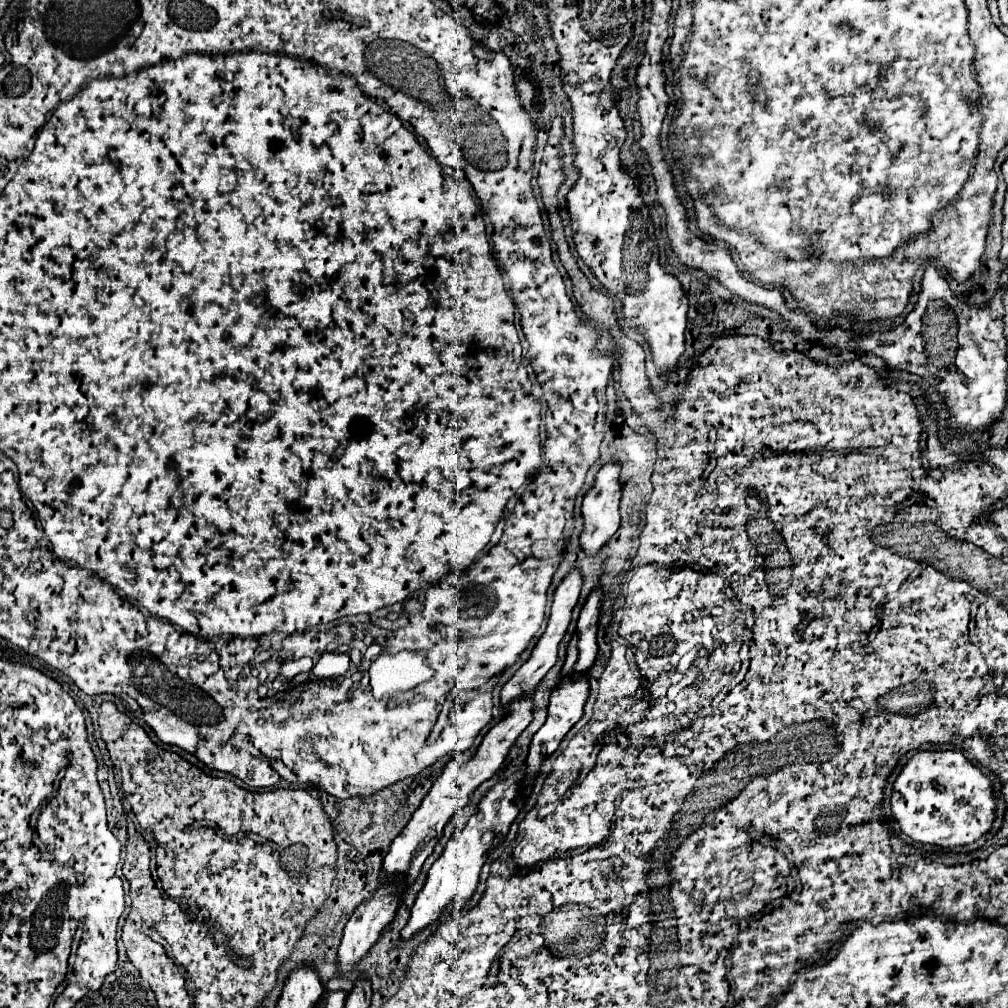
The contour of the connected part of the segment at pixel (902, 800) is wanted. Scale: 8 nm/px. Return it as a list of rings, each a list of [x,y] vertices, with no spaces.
[[[916,752],[894,784],[892,812],[902,832],[912,840],[942,848],[972,844],[992,828],[996,816],[994,782],[962,752]]]

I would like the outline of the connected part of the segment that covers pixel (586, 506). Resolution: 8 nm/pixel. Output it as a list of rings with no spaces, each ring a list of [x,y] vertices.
[[[608,462],[600,468],[596,474],[596,480],[592,488],[586,492],[584,502],[582,502],[582,514],[584,514],[584,532],[580,536],[580,546],[586,554],[596,554],[620,528],[620,464],[618,462]]]

